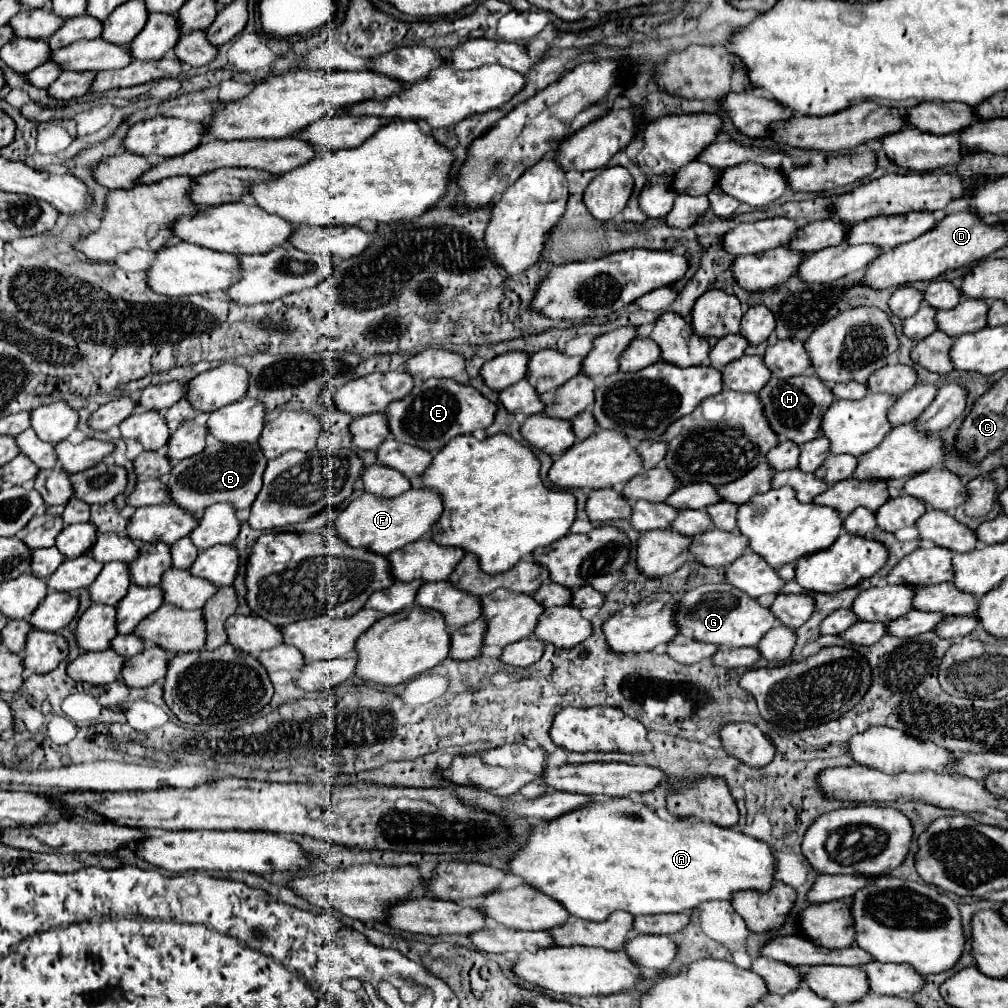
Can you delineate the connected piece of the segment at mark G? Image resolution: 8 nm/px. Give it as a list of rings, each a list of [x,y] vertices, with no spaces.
[[[726,583],[690,589],[676,601],[676,625],[680,633],[720,647],[754,647],[776,623],[778,621],[770,609],[762,607],[756,599]]]

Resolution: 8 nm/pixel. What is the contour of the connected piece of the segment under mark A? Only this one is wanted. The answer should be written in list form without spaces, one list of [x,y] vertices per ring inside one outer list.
[[[596,797],[590,805],[550,821],[548,829],[530,829],[530,845],[518,849],[512,857],[510,873],[560,901],[574,917],[606,921],[614,911],[628,911],[632,915],[684,913],[694,911],[706,901],[730,901],[736,891],[768,893],[776,873],[776,857],[768,843],[736,829],[694,818],[678,818],[668,823],[646,805],[632,803],[630,799]]]

